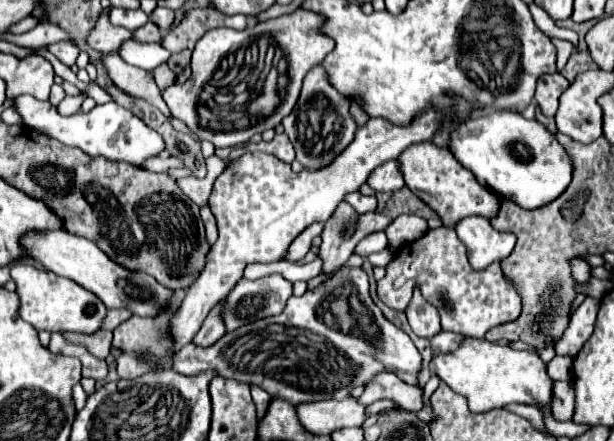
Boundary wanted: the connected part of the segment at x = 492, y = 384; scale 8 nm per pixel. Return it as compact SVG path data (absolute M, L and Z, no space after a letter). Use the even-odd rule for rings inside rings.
M465 338L457 350L447 354L433 354L433 372L451 390L467 396L473 412L487 412L493 408L503 408L505 404L531 404L547 406L551 404L553 380L545 372L545 362L537 352L521 352L511 346L495 344L485 338Z

